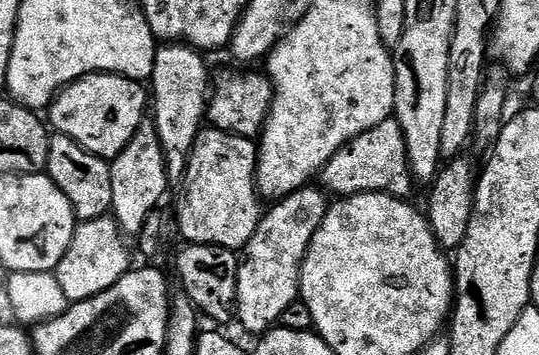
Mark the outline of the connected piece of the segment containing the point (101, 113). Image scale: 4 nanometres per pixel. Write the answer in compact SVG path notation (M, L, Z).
M93 73L90 77L83 77L68 85L51 102L50 128L56 134L72 137L82 149L87 149L97 157L114 159L140 128L143 88L140 82L130 81L128 77L121 77L117 73Z

